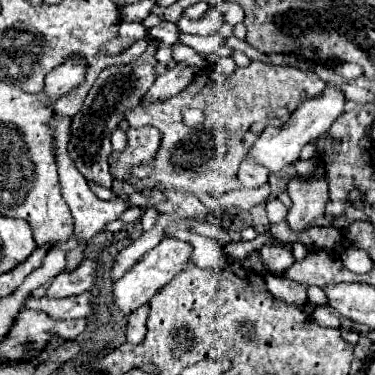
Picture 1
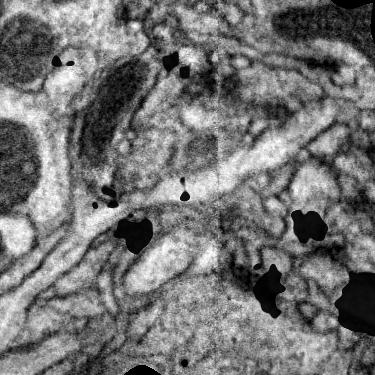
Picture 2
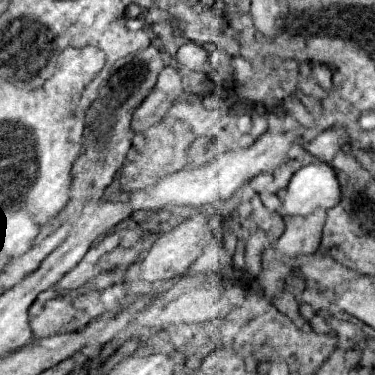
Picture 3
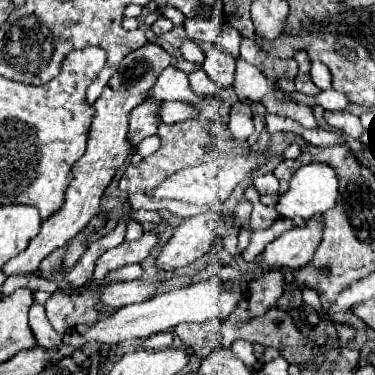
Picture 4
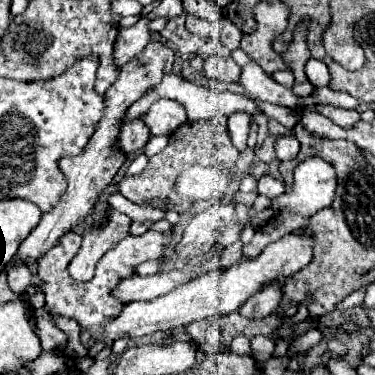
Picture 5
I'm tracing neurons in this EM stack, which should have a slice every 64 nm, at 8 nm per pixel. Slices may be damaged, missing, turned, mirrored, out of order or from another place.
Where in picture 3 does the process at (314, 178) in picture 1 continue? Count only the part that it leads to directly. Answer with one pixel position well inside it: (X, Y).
(303, 234)

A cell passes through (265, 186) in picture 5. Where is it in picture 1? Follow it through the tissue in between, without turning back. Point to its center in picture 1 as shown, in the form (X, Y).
(253, 176)

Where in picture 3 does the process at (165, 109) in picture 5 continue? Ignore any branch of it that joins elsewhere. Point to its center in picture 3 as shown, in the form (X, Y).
(217, 124)

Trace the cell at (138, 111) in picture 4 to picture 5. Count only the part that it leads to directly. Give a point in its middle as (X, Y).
(135, 136)

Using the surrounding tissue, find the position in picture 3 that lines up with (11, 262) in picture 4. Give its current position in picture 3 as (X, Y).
(11, 262)

